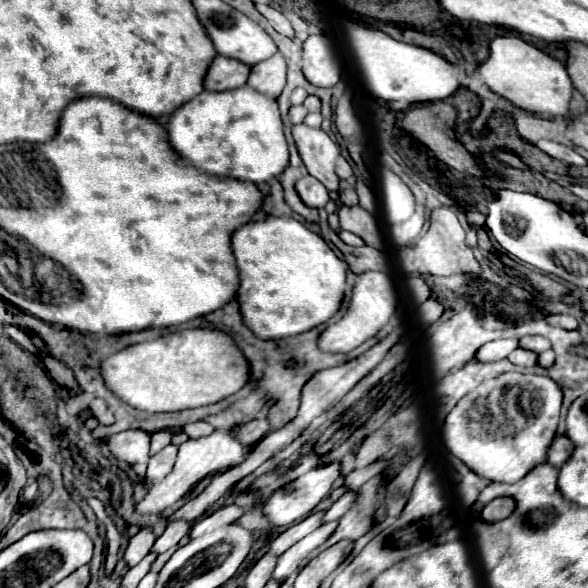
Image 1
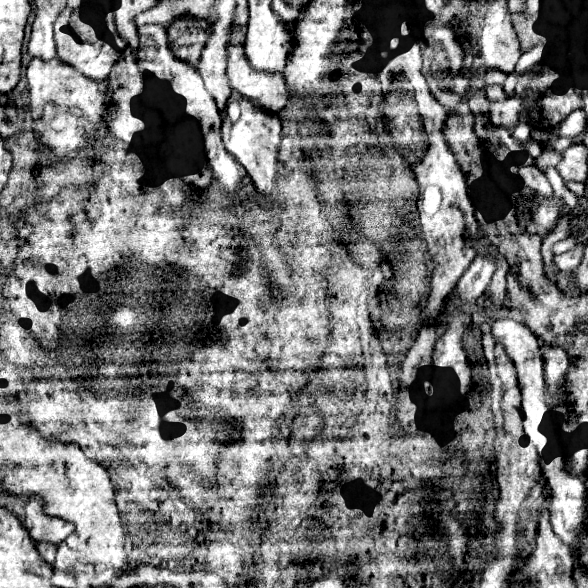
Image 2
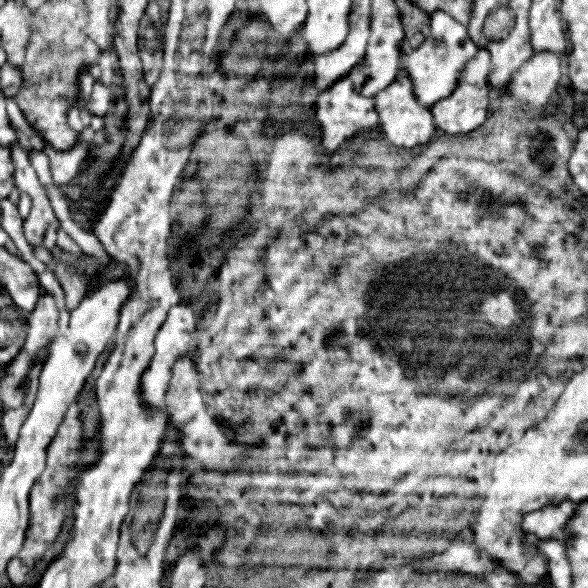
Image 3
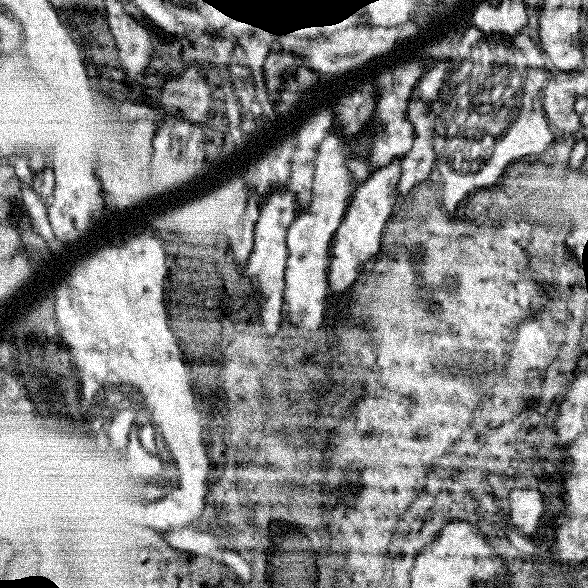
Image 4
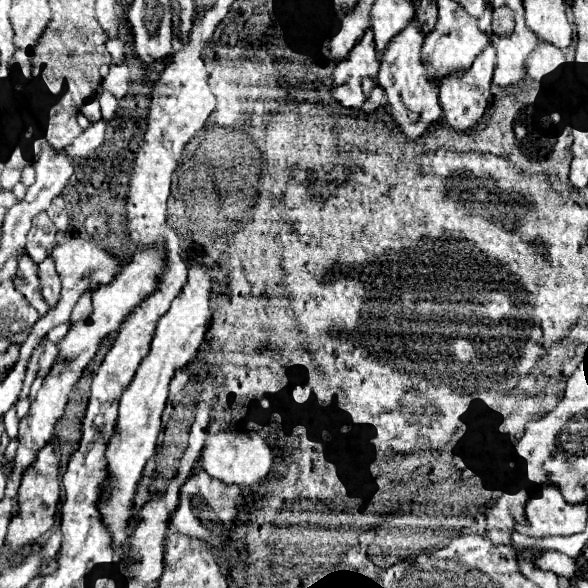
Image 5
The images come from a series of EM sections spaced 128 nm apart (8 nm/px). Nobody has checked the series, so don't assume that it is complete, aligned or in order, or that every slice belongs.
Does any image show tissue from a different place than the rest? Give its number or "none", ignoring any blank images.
1

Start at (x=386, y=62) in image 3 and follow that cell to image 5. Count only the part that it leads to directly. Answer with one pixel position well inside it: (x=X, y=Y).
(x=393, y=10)

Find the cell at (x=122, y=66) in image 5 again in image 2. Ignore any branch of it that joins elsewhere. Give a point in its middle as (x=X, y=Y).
(x=503, y=114)

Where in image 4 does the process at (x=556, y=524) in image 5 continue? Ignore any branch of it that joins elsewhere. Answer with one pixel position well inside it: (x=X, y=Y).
(x=526, y=505)

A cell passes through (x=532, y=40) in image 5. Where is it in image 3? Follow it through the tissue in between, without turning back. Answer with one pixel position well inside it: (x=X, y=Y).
(x=509, y=54)

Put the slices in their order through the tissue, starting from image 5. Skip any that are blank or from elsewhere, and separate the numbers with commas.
5, 3, 2, 4

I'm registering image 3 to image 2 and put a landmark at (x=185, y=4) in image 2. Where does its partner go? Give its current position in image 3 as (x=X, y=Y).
(x=402, y=4)

